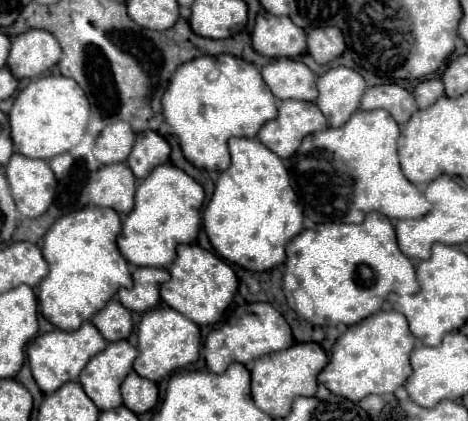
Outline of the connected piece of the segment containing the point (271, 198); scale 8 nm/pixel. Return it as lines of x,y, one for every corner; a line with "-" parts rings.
229,139
231,165
215,183
215,193
203,211
203,227
213,249
229,263
251,271
267,271
285,261
285,245
303,231
303,211
291,189
283,161
259,139

